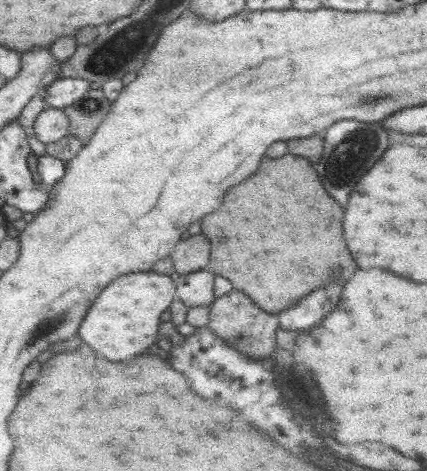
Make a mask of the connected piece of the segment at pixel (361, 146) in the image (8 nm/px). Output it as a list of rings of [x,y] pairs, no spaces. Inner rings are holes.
[[[337,120],[323,132],[324,143],[319,160],[321,170],[315,170],[319,174],[319,180],[325,188],[325,192],[341,206],[345,208],[347,196],[353,190],[355,182],[373,166],[373,162],[383,154],[389,145],[389,134],[380,123],[362,123],[358,120]]]

